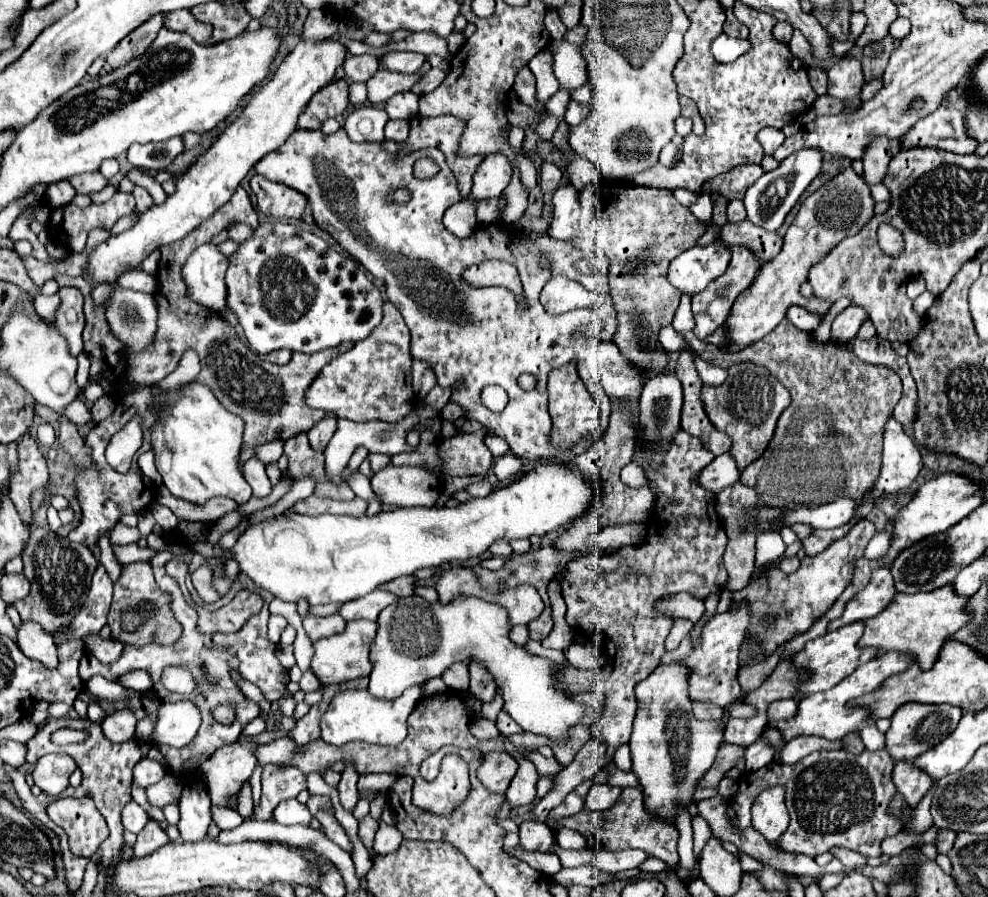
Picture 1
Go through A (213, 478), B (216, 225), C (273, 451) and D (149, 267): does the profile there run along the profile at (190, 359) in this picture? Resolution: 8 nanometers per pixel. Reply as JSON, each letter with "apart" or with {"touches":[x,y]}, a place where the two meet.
{"A":{"touches":[183,386]},"B":{"touches":[180,361]},"C":"apart","D":"apart"}

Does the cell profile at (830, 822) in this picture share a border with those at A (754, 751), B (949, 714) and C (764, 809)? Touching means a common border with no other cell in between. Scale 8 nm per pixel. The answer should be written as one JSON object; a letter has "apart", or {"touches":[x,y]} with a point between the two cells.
{"A":{"touches":[760,768]},"B":{"touches":[890,755]},"C":{"touches":[785,805]}}

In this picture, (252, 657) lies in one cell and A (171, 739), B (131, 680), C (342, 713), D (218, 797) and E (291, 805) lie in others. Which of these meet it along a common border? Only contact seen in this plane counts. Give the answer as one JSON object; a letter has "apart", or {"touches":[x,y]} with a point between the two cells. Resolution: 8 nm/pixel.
{"A":{"touches":[200,714]},"B":{"touches":[139,670]},"C":"apart","D":{"touches":[216,749]},"E":"apart"}

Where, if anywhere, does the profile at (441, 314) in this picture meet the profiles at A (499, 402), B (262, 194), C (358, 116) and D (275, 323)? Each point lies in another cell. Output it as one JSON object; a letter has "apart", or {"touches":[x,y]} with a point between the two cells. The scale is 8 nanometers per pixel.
{"A":{"touches":[487,406]},"B":{"touches":[287,186]},"C":{"touches":[358,141]},"D":{"touches":[358,262]}}

